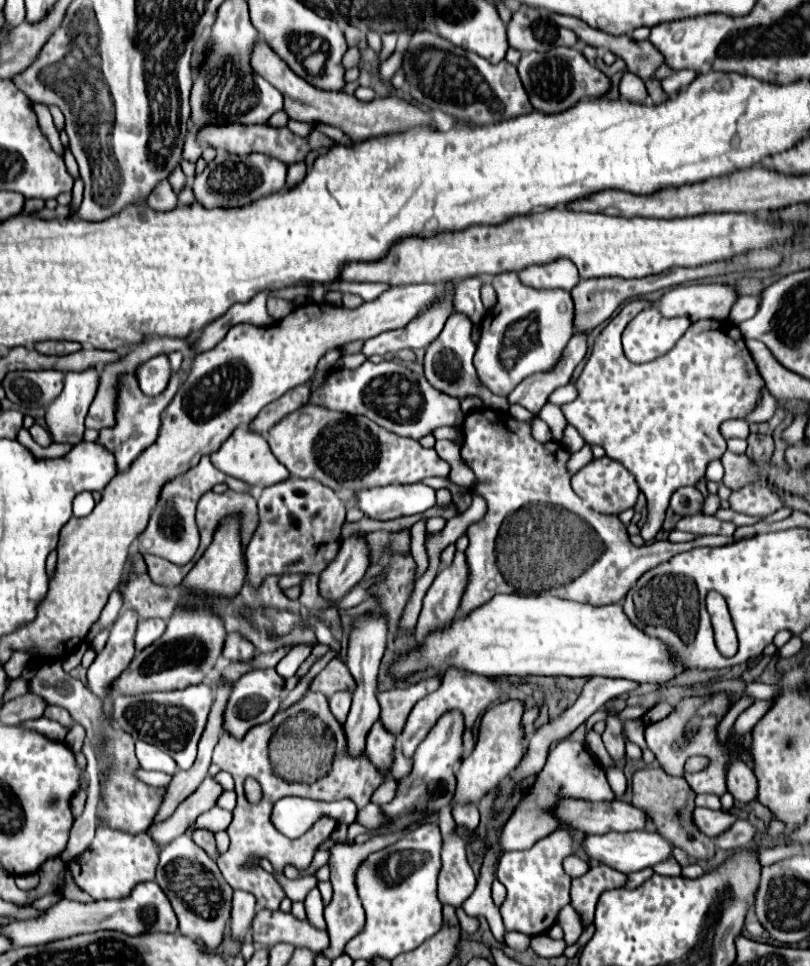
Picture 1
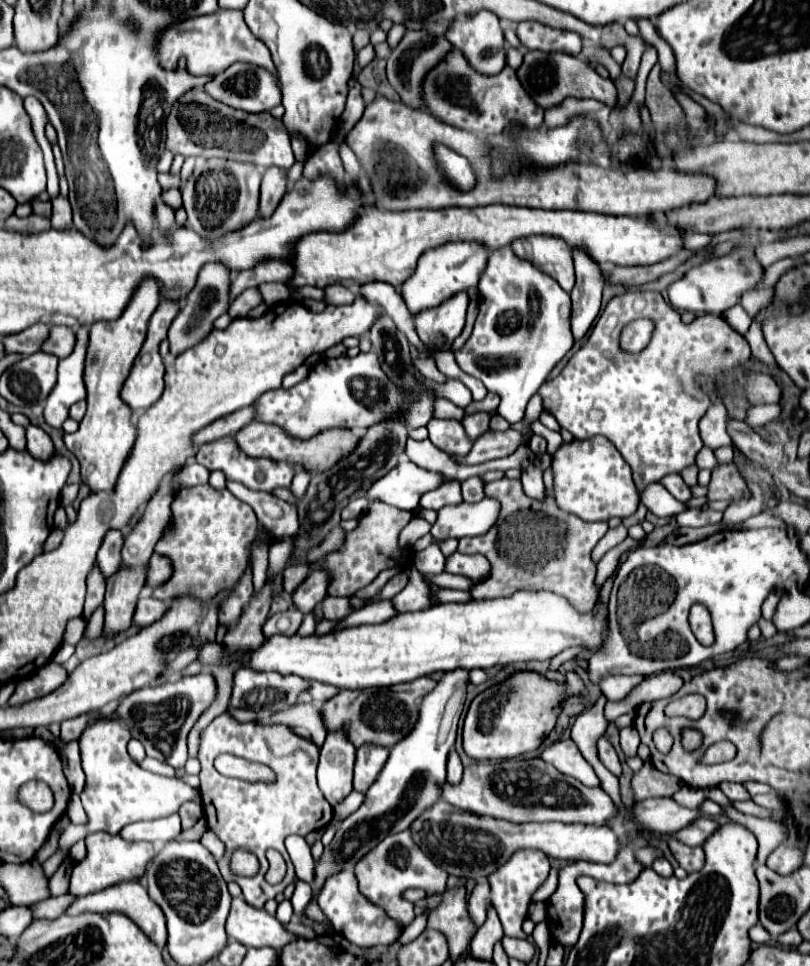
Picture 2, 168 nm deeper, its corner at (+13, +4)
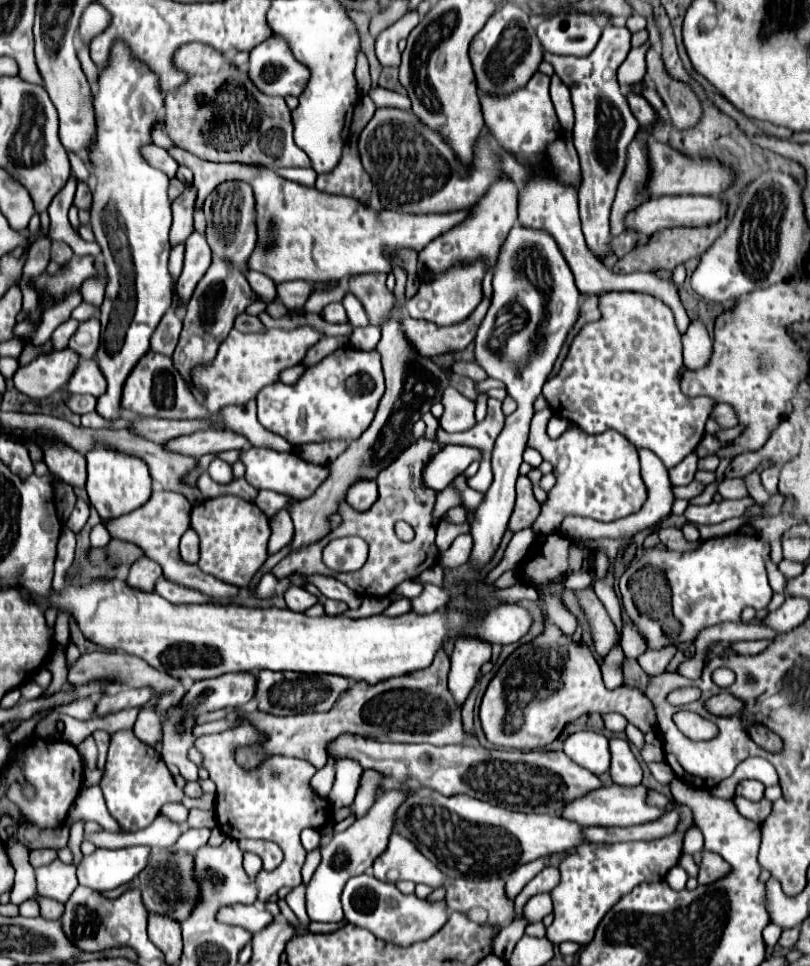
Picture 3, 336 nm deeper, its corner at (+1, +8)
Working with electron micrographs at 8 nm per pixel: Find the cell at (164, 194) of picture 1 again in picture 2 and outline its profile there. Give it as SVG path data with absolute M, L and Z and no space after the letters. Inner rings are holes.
M165 202L155 204L155 224L161 234L167 234L175 226L175 212Z

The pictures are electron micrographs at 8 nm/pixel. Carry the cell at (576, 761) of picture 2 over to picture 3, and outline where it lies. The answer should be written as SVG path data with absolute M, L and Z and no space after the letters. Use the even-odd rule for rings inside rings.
M575 732L563 744L565 754L593 774L609 770L609 740L597 732Z

